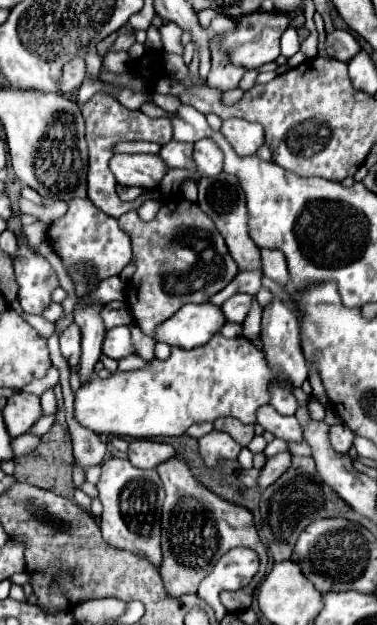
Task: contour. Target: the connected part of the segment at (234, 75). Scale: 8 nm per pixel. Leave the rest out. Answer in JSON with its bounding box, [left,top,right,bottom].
[207,37,245,91]

